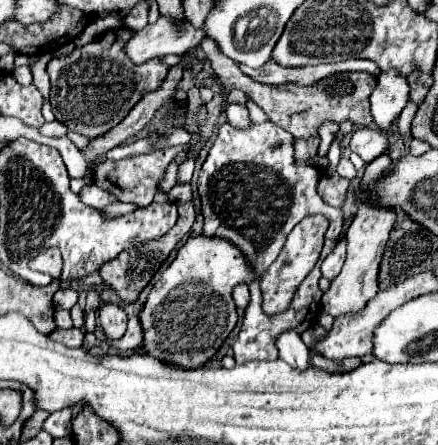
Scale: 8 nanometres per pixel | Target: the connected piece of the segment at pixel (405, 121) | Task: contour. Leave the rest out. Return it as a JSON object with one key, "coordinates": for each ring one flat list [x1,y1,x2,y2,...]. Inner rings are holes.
{"coordinates":[[410,100,410,102,406,104,406,107,401,112,399,119,397,120,396,123,399,133,401,135,401,139,405,139,406,137,412,138,410,132,410,124,414,118,414,114,416,113,417,108,418,104]]}

